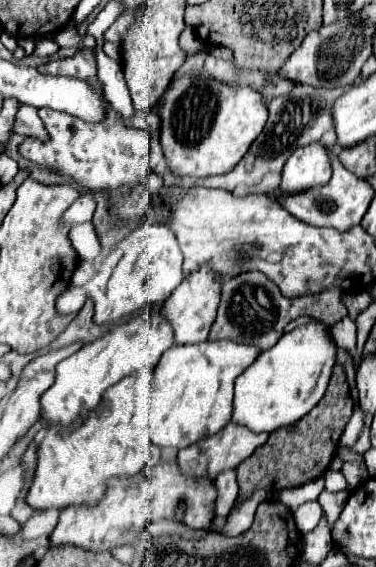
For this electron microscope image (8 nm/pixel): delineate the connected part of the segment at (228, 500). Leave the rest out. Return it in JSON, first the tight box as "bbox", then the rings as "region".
{"bbox":[214,470,238,516],"region":[[[234,470],[218,474],[218,478],[214,480],[214,486],[218,490],[214,514],[216,516],[228,516],[230,508],[236,502],[236,496],[238,496],[238,484],[236,484],[236,478],[234,478]]]}

